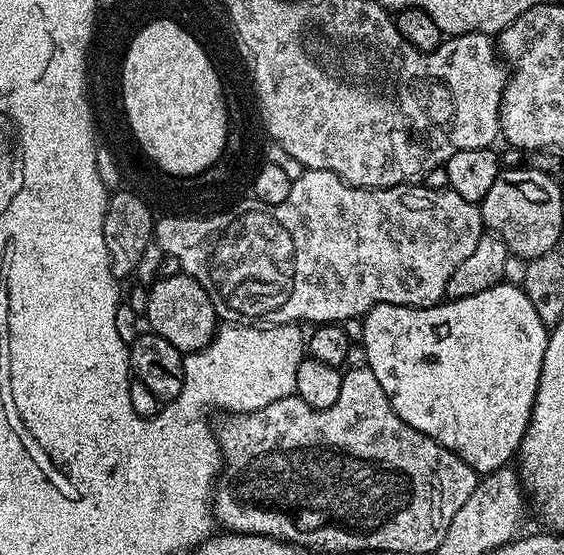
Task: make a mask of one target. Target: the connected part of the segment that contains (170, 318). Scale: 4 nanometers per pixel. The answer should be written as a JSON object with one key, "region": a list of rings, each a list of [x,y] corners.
{"region":[[[184,273],[180,275],[172,275],[166,279],[158,278],[156,282],[148,288],[149,296],[145,299],[145,315],[143,311],[143,319],[149,322],[148,330],[152,334],[163,337],[167,341],[171,341],[171,345],[175,345],[175,349],[179,349],[182,353],[190,353],[189,351],[201,351],[212,344],[219,320],[215,313],[215,305],[211,301],[211,297],[201,288],[199,281],[195,281],[190,275]]]}

